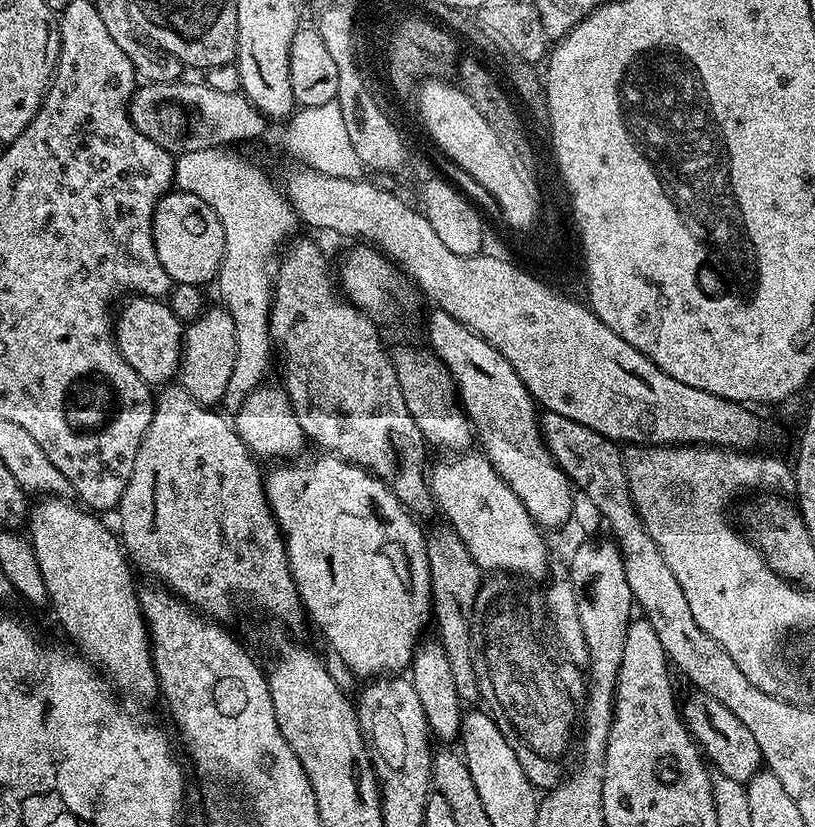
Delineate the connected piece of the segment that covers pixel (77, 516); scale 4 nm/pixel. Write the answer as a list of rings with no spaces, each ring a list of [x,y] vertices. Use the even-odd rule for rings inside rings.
[[[44,498],[31,509],[30,539],[36,551],[42,579],[46,581],[47,603],[52,604],[64,632],[71,643],[99,671],[117,693],[148,700],[158,692],[156,671],[152,665],[152,645],[148,643],[148,622],[140,609],[138,584],[132,581],[133,565],[130,563],[120,537],[103,524],[99,515],[85,510],[79,503],[62,498]]]

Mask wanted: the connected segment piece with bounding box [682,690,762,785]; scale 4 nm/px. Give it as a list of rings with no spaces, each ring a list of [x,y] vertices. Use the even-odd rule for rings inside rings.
[[[696,690],[691,694],[693,696],[685,704],[683,701],[682,715],[701,753],[707,757],[717,773],[747,785],[762,768],[762,757],[758,750],[758,742],[754,742],[754,734],[750,734],[750,730],[746,730],[746,722],[742,722],[738,714],[726,710],[726,706],[718,702],[718,698],[703,690]]]

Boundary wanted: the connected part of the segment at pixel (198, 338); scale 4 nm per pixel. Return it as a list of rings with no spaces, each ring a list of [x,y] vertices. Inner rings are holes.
[[[222,306],[205,307],[204,313],[184,330],[184,348],[180,351],[178,382],[204,408],[215,409],[226,394],[230,374],[234,371],[234,318]]]

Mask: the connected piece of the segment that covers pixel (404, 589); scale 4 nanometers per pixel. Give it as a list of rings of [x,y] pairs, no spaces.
[[[320,454],[317,460],[299,459],[297,462],[284,462],[272,473],[267,473],[264,489],[268,495],[268,505],[272,507],[274,518],[280,524],[280,531],[284,533],[284,545],[288,551],[288,565],[290,574],[296,583],[300,595],[300,602],[309,621],[320,627],[322,635],[328,639],[328,644],[340,655],[340,660],[356,676],[363,678],[380,678],[385,674],[400,674],[411,665],[412,654],[416,651],[417,644],[422,639],[424,627],[429,627],[432,614],[432,591],[430,590],[430,566],[426,558],[425,529],[420,529],[412,519],[413,513],[405,508],[404,503],[377,476],[371,476],[364,468],[357,464],[349,464],[339,456]]]

